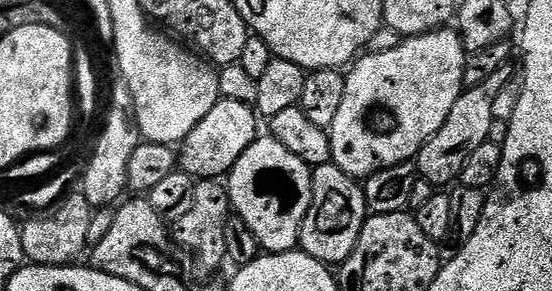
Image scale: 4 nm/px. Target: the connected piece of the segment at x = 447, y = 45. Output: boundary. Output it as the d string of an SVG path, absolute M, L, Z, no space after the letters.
M454 29L412 35L403 38L402 44L396 49L375 55L363 54L349 68L340 113L336 113L336 121L332 121L328 129L332 162L359 181L365 180L368 175L374 175L380 169L411 162L424 144L438 132L440 125L448 121L452 105L456 105L462 96L467 58L466 46Z

